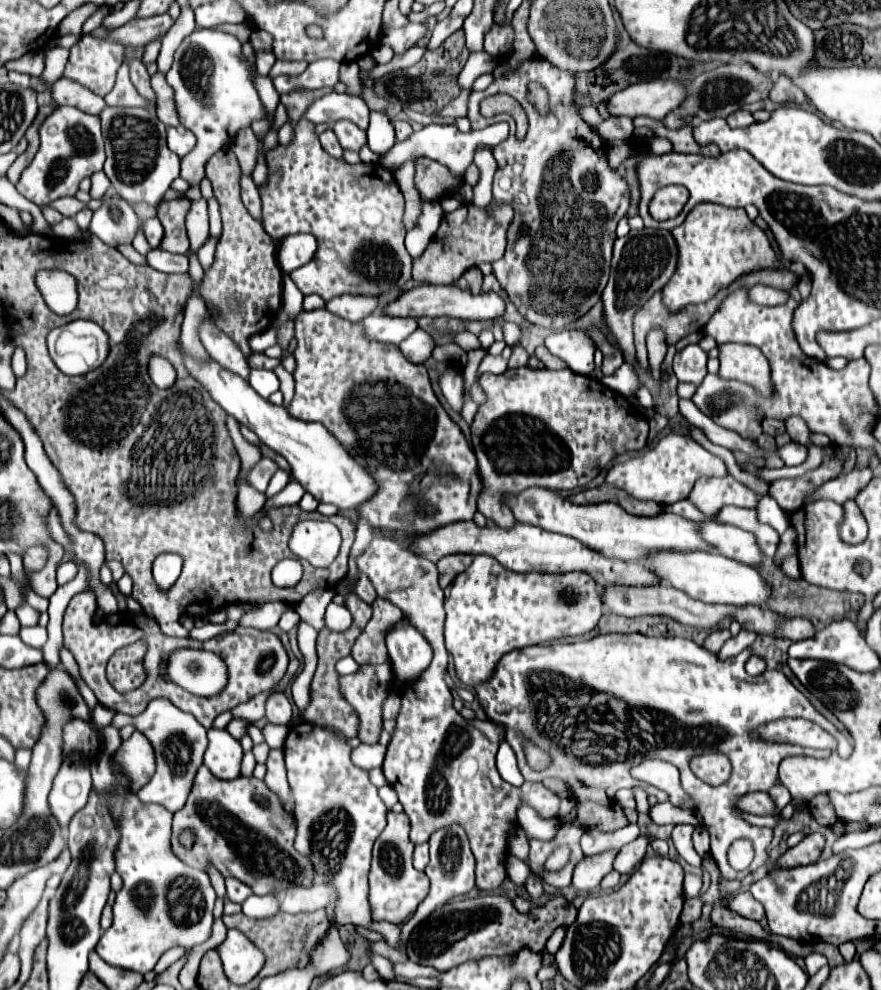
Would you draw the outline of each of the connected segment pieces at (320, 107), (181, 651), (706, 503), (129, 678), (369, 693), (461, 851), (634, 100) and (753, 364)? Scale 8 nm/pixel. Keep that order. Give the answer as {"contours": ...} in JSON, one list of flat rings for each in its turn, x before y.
{"contours":[[[331,92,319,100,315,100,309,110,305,112,305,118,313,124,321,122,335,122,337,118,349,118,353,120,361,130,367,130,369,124,369,108,363,98,351,96,351,94,339,94]],[[177,648,169,654,165,672,177,686,195,696,215,696,227,686,227,664,209,650]],[[727,474,723,478,699,478,689,494,689,500,707,518,715,518,725,506,743,508,743,510,755,508,759,498,753,490,749,490,745,484,741,484,739,480]],[[140,640,128,647,119,649,114,653,107,664,106,676,111,686,125,694,129,690,135,690,145,680,143,670,143,658,147,650,147,644]],[[385,660,383,664,361,664,355,674,341,676,339,678,339,690,341,696,355,708,359,716,359,730,357,738,363,744,377,744,379,736,383,732,383,716,381,716,381,706,389,696,389,686,393,682,393,668,391,662]],[[449,826,449,828,437,830,429,838,429,846,431,846,431,860,425,868,425,874,431,880,431,890,417,908,417,914,423,914,423,916,431,914,437,906,443,906,447,900,455,896,463,896,475,888,475,858,469,848,467,834,465,830,461,830,461,826]],[[649,80,627,86,615,92,607,100,607,112,611,116,649,116,661,120,667,112,673,112,685,100,685,86,677,80]],[[719,344,719,376,749,382,761,396,773,394,771,388,771,376,769,376,769,362,757,350,749,344]]]}

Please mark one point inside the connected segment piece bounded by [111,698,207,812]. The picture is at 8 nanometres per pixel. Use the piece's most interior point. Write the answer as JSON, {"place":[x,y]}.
{"place":[179,740]}

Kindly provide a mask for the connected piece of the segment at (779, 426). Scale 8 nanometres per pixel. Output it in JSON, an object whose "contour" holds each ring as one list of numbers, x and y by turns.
{"contour":[[765,420,763,422,763,432,769,434,769,436,777,436,777,434,783,434,785,432,785,422,783,420]]}

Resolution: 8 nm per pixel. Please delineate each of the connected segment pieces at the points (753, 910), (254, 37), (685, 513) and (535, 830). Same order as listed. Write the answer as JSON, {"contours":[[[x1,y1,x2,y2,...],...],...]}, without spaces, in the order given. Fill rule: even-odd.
{"contours":[[[739,892,737,896,733,896,729,902,727,902,727,906,731,908,731,910,735,910,735,912,739,912,741,916,745,916,745,918,751,918,751,920,763,920,763,916,765,916,765,910,763,910,763,906,751,896,751,892]],[[255,30,255,32,251,34,251,44,253,44,253,48,271,50,271,48,273,48,273,38,271,38,265,30]],[[681,500,681,502,675,502,675,504,671,504,671,506,665,506,665,512,675,512,677,516,683,516,683,518,693,520,693,522,707,520,689,500]],[[521,806,519,810,519,824,525,830,527,838,537,838,537,840,553,840,557,830,559,830,559,820,545,820,537,818,527,806]]]}

